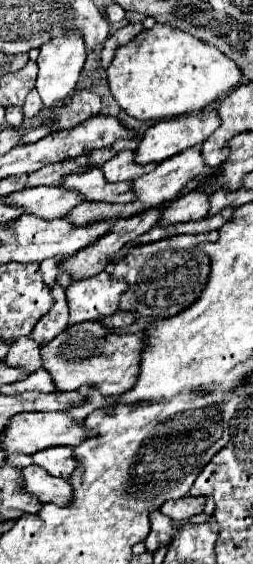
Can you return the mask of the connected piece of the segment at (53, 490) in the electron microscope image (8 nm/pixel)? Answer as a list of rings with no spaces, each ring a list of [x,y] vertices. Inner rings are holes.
[[[29,465],[21,469],[21,489],[29,495],[37,497],[41,503],[55,503],[65,505],[71,501],[71,485],[67,479],[51,477],[37,465]]]

